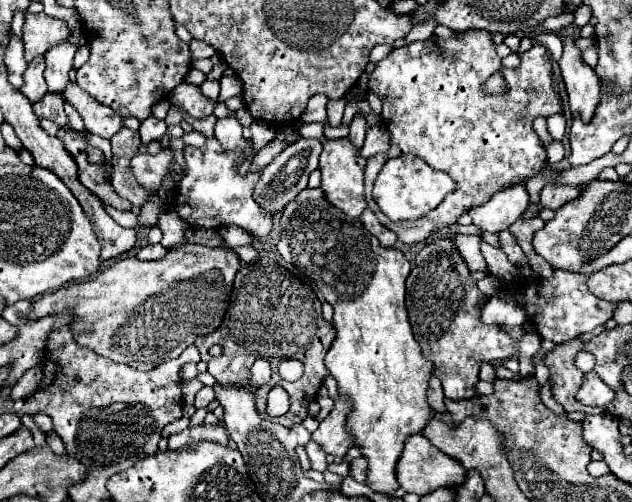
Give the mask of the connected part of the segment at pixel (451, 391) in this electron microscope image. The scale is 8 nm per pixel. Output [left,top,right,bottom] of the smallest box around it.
[407,237,518,399]

